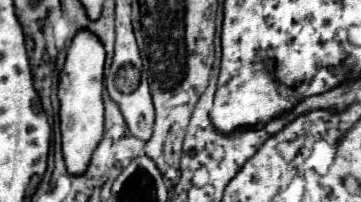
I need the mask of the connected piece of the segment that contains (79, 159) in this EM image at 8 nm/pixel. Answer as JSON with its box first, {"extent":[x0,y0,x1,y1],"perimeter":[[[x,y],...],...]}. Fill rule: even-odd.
{"extent":[59,28,105,174],"perimeter":[[[81,28],[67,50],[67,60],[63,72],[59,74],[59,122],[63,136],[63,156],[71,174],[83,174],[87,170],[91,154],[103,136],[103,64],[105,48],[101,40],[91,34],[91,30]]]}

